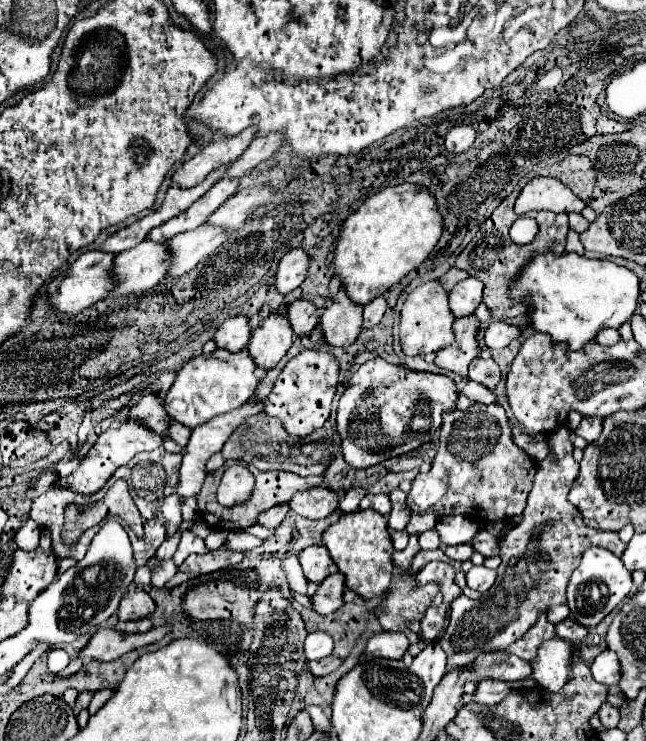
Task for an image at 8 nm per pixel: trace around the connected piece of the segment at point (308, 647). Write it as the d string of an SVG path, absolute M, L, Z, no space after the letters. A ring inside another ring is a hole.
M313 632L307 634L303 648L309 660L321 660L333 652L333 638L325 632Z

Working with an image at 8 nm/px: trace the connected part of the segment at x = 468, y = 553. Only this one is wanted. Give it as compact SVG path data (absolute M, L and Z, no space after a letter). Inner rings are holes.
M459 544L459 546L453 546L453 548L445 548L445 554L451 558L451 560L459 560L459 562L465 562L473 556L473 546L471 544Z

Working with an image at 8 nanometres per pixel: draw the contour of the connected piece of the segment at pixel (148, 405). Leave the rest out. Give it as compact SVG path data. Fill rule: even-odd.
M153 394L141 396L141 400L131 408L131 420L143 422L151 430L165 434L165 428L169 424L169 416L161 404L161 400Z

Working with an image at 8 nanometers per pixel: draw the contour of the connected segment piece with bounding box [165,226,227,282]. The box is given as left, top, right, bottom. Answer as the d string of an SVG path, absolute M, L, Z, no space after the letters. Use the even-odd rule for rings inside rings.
M197 228L191 232L183 232L167 242L167 260L169 272L165 280L171 282L181 278L191 264L199 264L205 256L209 256L219 244L227 240L227 234L221 228Z

